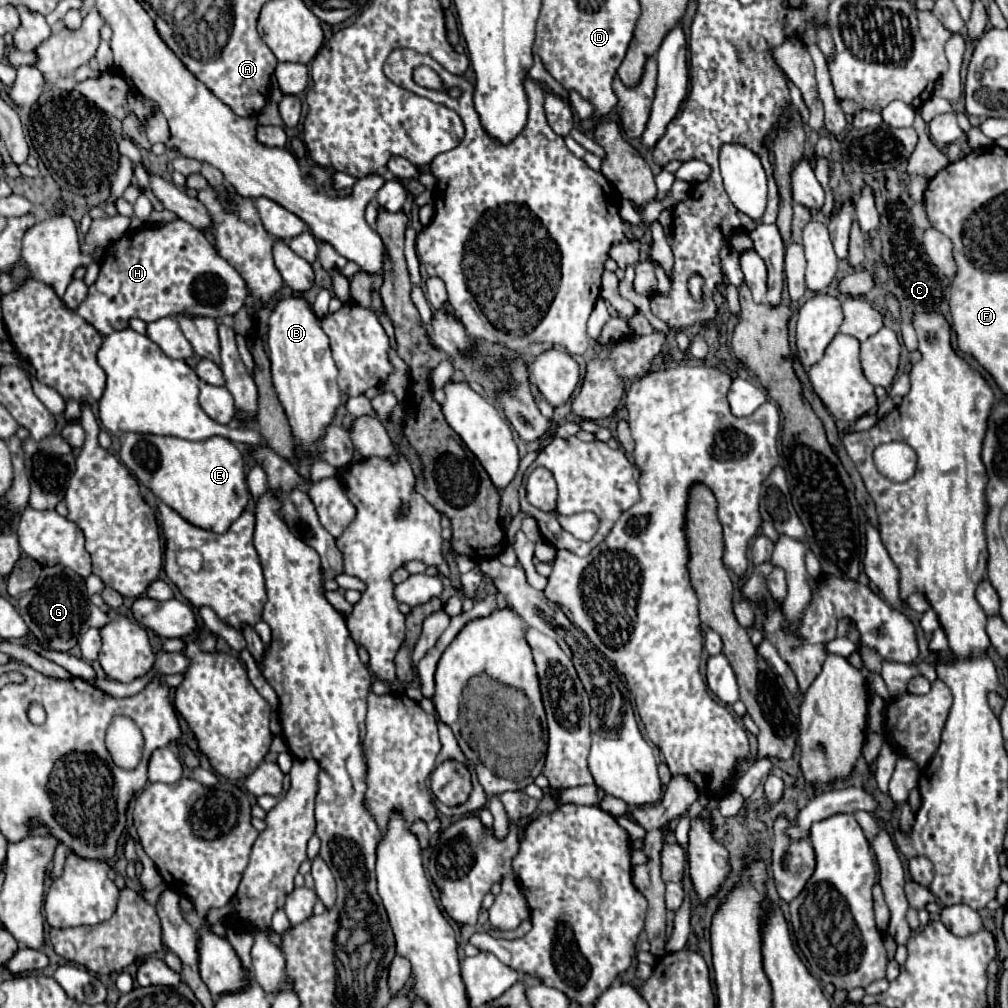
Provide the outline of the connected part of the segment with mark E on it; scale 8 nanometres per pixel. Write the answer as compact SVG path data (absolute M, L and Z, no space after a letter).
M128 433L122 441L120 457L140 483L144 483L180 517L200 529L226 533L250 501L244 459L234 443L224 437L186 441L178 437Z

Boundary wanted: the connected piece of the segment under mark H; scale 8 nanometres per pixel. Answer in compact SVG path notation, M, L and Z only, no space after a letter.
M174 219L158 227L144 225L140 231L126 231L124 235L120 235L104 251L100 275L96 283L88 287L88 295L80 303L76 313L90 325L94 325L102 337L106 337L112 331L126 329L132 317L138 317L144 323L152 323L162 317L176 317L180 313L188 317L222 319L226 315L234 315L246 303L246 299L246 283L242 283L242 277L238 275L238 271L234 271L234 267L230 267L230 263L214 255L214 247L210 247L210 241L204 237L204 233L182 219Z

